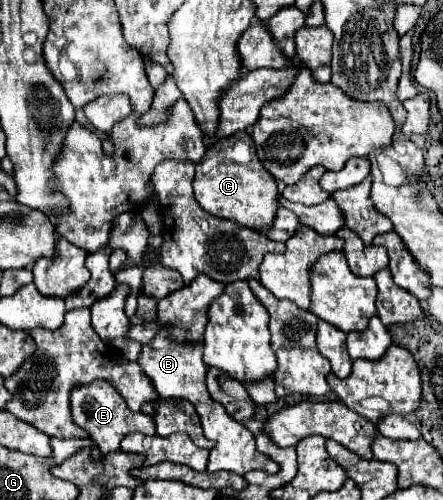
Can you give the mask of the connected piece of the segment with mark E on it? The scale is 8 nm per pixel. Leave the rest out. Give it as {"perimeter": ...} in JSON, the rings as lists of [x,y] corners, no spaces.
{"perimeter":[[[93,381],[91,385],[83,385],[83,387],[75,387],[71,391],[71,411],[73,411],[73,421],[83,427],[85,431],[89,431],[91,439],[97,443],[101,455],[109,455],[113,451],[119,449],[121,439],[127,433],[139,431],[143,435],[153,435],[155,433],[155,423],[151,419],[151,415],[145,413],[132,412],[121,395],[113,389],[111,383],[107,381]]]}

